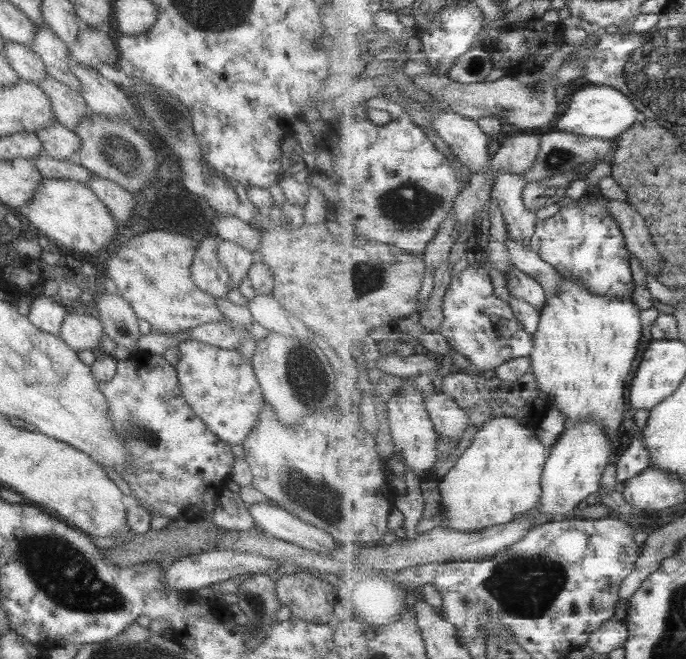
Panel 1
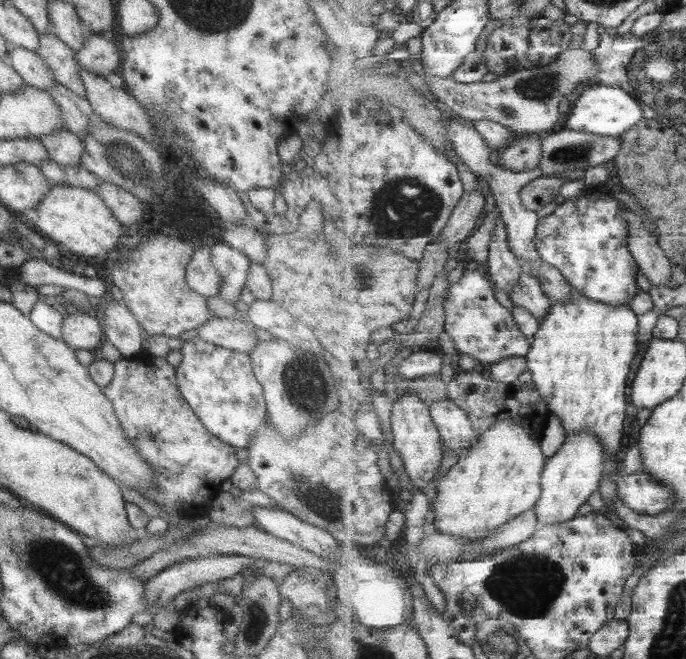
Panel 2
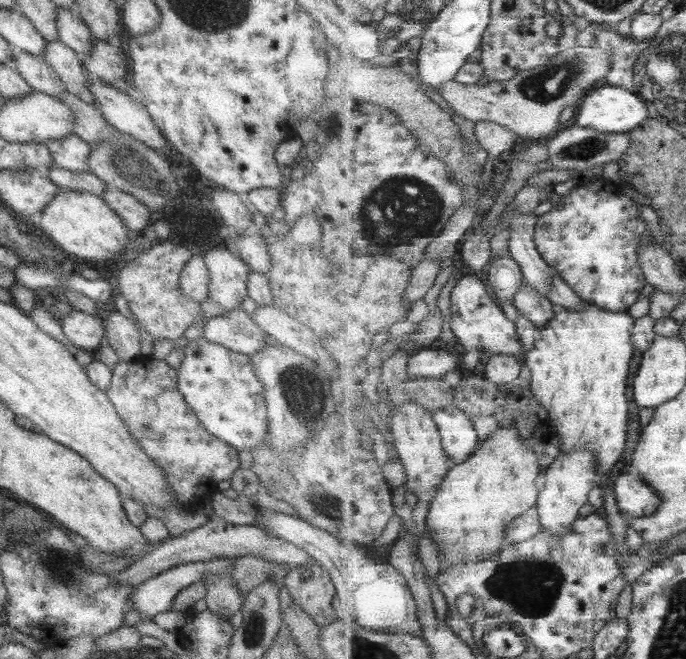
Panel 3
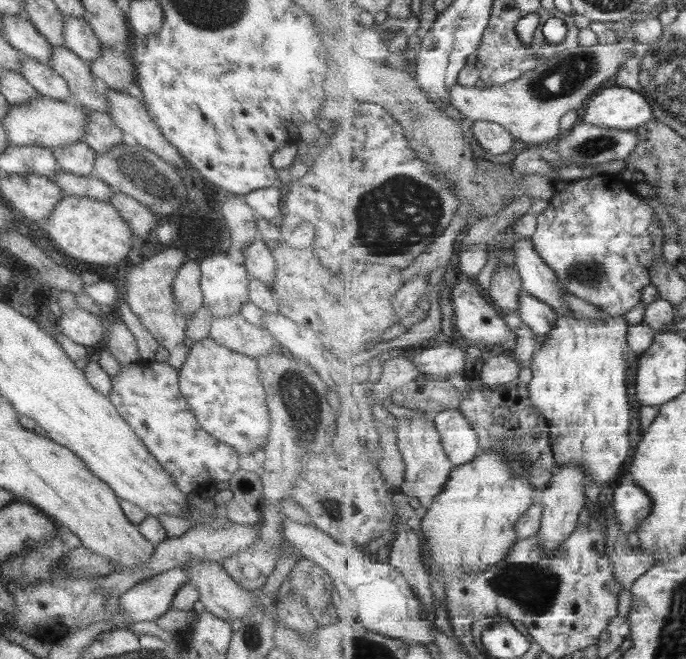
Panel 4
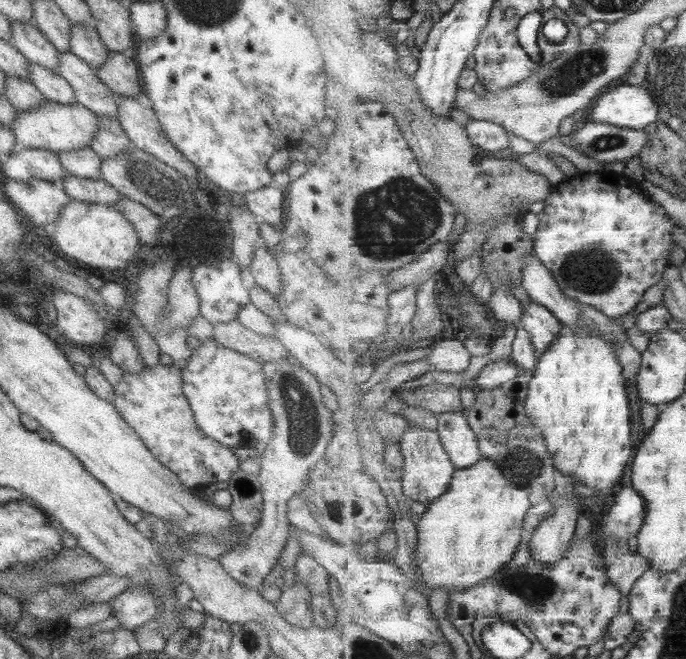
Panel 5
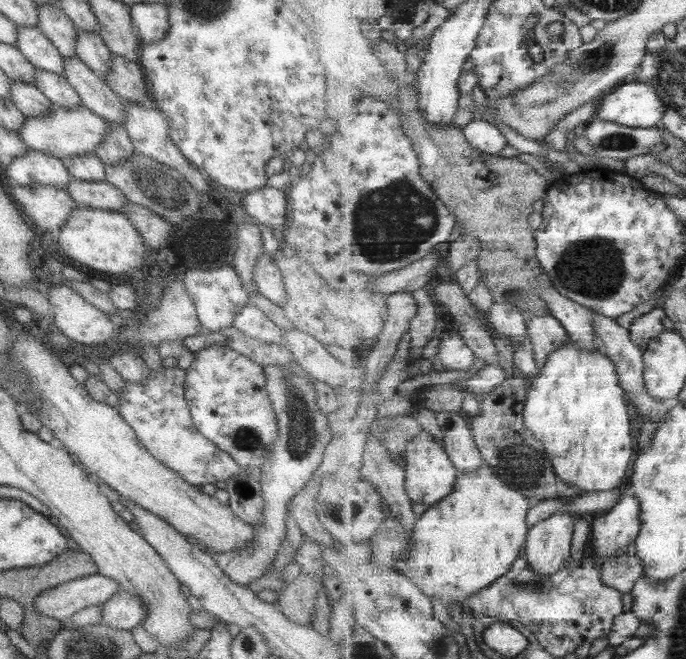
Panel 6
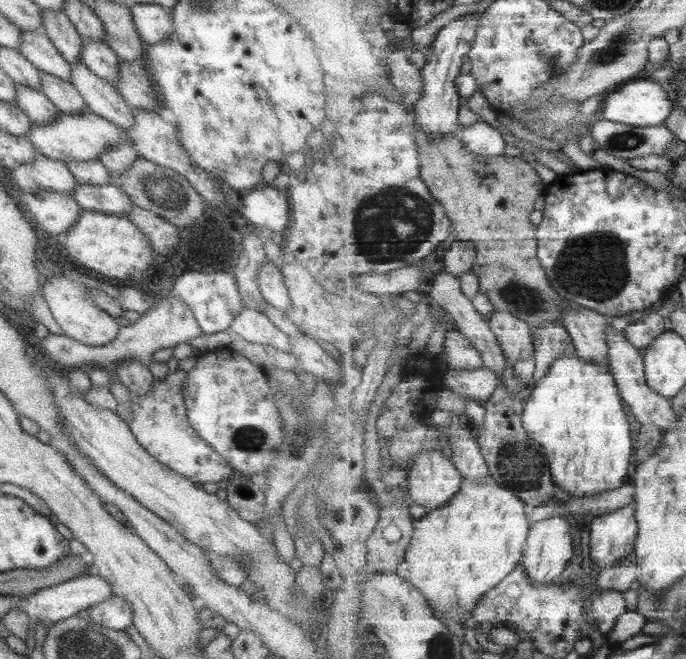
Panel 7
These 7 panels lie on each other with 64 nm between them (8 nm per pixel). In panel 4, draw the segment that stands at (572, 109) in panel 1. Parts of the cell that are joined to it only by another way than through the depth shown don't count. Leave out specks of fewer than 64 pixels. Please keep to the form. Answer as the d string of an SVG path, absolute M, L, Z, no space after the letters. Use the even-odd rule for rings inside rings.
M607 87L595 93L585 107L583 123L603 128L635 131L651 122L654 110L647 96L631 88Z

